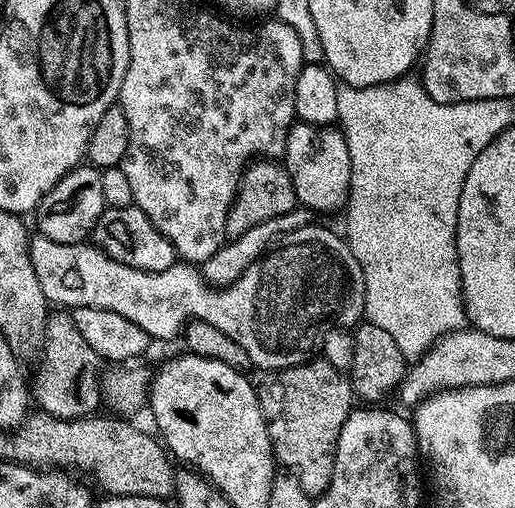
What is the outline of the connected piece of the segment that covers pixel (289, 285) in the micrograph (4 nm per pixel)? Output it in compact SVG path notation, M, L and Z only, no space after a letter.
M310 224L285 234L280 237L276 245L265 251L265 255L262 258L255 260L255 264L251 264L251 268L247 268L247 272L243 272L243 276L239 276L239 280L235 280L229 286L210 286L209 281L199 273L198 267L193 264L174 264L171 268L167 268L167 272L143 272L139 268L131 268L127 264L119 264L119 260L111 260L111 256L103 253L96 244L86 244L85 242L77 242L72 246L71 244L55 244L55 240L33 236L29 239L29 255L31 256L31 268L35 268L35 276L39 279L39 288L43 288L43 296L50 303L56 304L58 302L61 305L58 307L86 306L87 308L107 308L107 312L119 312L119 316L127 316L127 320L131 320L134 324L139 324L139 328L143 328L143 332L147 332L150 339L153 340L157 340L157 338L173 338L176 334L178 337L190 320L198 318L207 324L215 324L215 328L219 328L219 332L231 336L231 340L235 340L235 344L240 344L247 351L247 356L251 356L254 367L260 368L262 366L262 371L272 372L275 370L286 370L292 366L298 366L310 361L320 351L327 331L334 328L356 327L365 318L363 268L359 268L359 260L355 260L348 241L338 231L337 234L333 230L328 230L325 226L316 226L316 224Z

